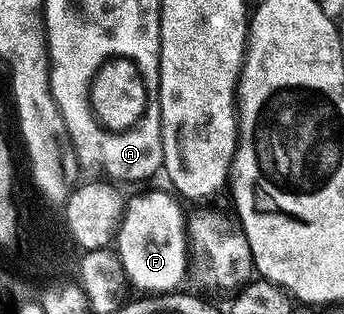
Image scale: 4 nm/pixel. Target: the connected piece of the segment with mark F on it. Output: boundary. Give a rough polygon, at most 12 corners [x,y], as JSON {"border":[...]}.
{"border":[[173,191],[125,201],[116,251],[142,294],[183,287],[188,216]]}

